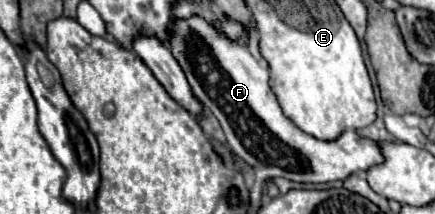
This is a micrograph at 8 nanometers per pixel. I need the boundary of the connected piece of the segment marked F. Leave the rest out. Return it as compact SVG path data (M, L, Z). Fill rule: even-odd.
M204 17L172 19L168 25L168 45L194 95L220 121L228 147L254 169L254 197L258 197L266 179L284 177L298 183L328 183L344 179L358 169L366 171L366 167L374 163L382 163L376 141L364 139L352 129L346 129L334 141L322 141L298 129L282 113L268 85L268 71L258 65L244 41L228 39L220 27L210 25Z

